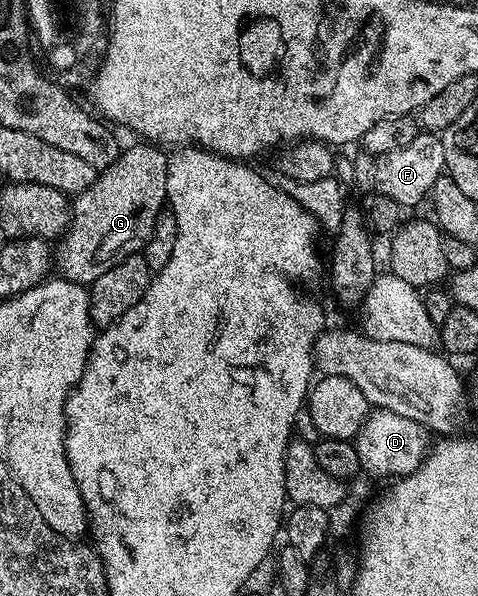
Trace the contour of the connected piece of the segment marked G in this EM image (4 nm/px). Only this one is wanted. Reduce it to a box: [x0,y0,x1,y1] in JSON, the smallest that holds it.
[55,141,167,285]

